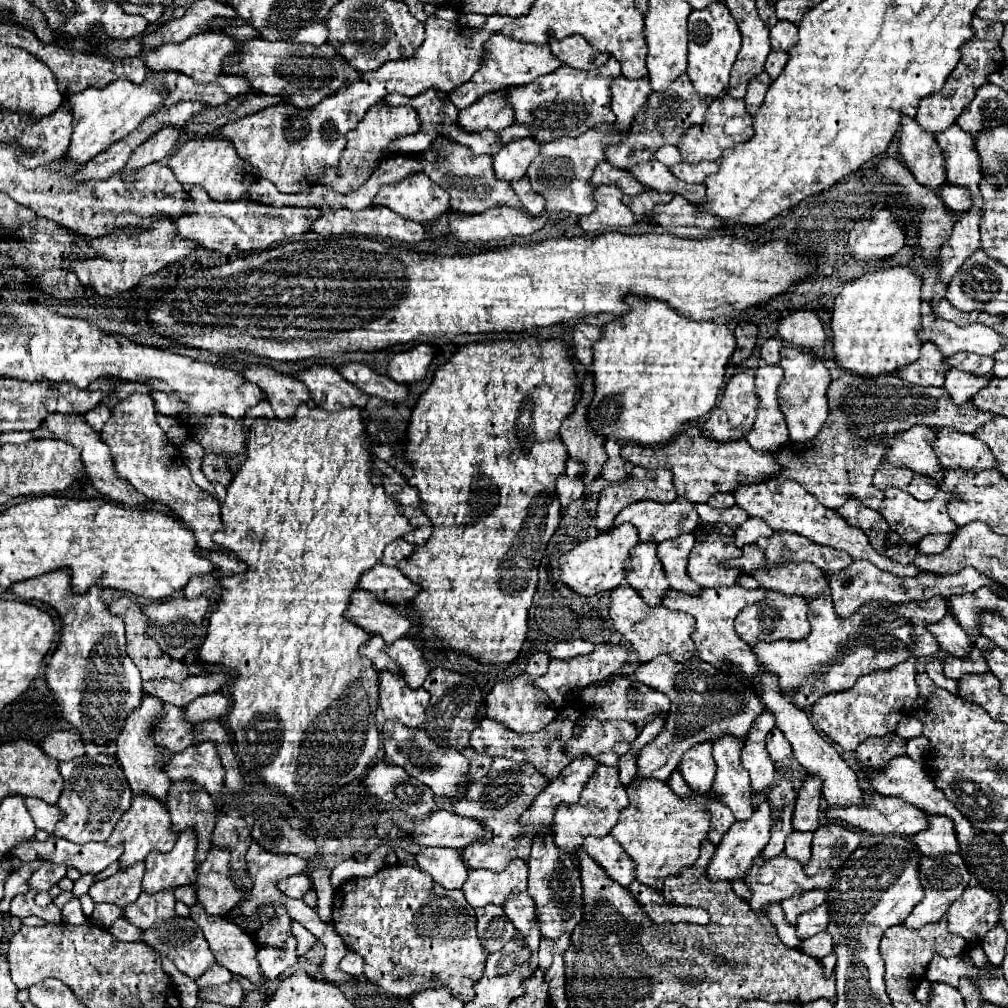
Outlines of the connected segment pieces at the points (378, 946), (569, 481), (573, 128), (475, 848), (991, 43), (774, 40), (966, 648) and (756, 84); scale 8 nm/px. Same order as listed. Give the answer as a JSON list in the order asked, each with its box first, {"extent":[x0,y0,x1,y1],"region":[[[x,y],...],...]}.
[{"extent":[333,867,487,1003],"region":[[[383,867],[371,877],[353,877],[343,883],[333,897],[333,925],[345,945],[365,959],[365,977],[397,997],[409,997],[421,989],[443,987],[455,999],[469,1003],[475,995],[475,981],[483,977],[487,955],[477,937],[475,909],[465,903],[463,891],[443,889],[419,867]]]},{"extent":[557,459,585,509],"region":[[[567,459],[567,471],[565,475],[561,475],[557,479],[557,493],[559,493],[559,501],[561,501],[561,507],[565,509],[571,501],[579,499],[583,495],[583,489],[585,485],[579,483],[579,471],[583,471],[583,465],[581,463],[575,463],[575,459]]]},{"extent":[509,59,621,143],"region":[[[609,59],[603,67],[591,71],[579,71],[567,65],[561,65],[557,71],[547,77],[539,77],[529,85],[509,89],[509,105],[515,111],[517,123],[531,127],[533,137],[539,143],[553,141],[561,135],[579,137],[581,133],[603,125],[615,123],[615,113],[611,111],[611,93],[609,85],[615,77],[621,75],[621,63]]]},{"extent":[453,757,547,871],"region":[[[495,757],[489,773],[473,781],[467,791],[455,799],[453,811],[461,817],[475,819],[483,823],[483,829],[489,831],[493,837],[489,841],[473,843],[471,847],[465,847],[461,851],[463,863],[467,863],[469,869],[489,869],[489,871],[503,871],[511,859],[527,859],[531,851],[531,831],[519,823],[519,817],[525,809],[531,807],[535,795],[547,787],[547,779],[535,771],[531,763],[515,763],[505,757]]]},{"extent":[915,19,1003,133],"region":[[[973,19],[973,29],[975,29],[975,37],[971,41],[967,41],[961,47],[961,61],[955,67],[955,71],[951,71],[947,83],[943,85],[943,89],[939,89],[935,95],[929,95],[927,99],[923,99],[923,103],[919,103],[919,111],[915,115],[915,121],[929,133],[939,133],[949,129],[957,117],[961,115],[961,111],[971,103],[971,99],[975,97],[975,91],[987,83],[987,75],[991,71],[997,69],[997,61],[1003,61],[1003,53],[999,49],[999,41],[1003,35],[1003,23],[997,21],[987,21],[987,19]]]},{"extent":[769,21,797,51],"region":[[[777,21],[777,25],[769,29],[769,39],[773,49],[787,51],[797,43],[797,25],[791,21]]]},{"extent":[927,615,971,657],"region":[[[945,615],[939,623],[927,625],[927,629],[931,629],[931,635],[935,635],[941,649],[953,657],[965,657],[971,651],[971,641],[953,615]]]},{"extent":[745,71,771,115],"region":[[[765,71],[759,73],[759,75],[755,75],[755,79],[751,79],[751,83],[749,83],[749,87],[747,87],[747,95],[745,95],[747,111],[749,111],[751,115],[755,115],[757,109],[761,107],[769,83],[771,83],[771,79],[769,79],[769,75],[767,75]]]}]

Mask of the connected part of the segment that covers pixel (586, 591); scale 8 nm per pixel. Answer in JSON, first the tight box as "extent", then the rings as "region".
{"extent":[559,523,639,595],"region":[[[629,523],[597,535],[593,539],[587,539],[583,543],[579,543],[575,549],[571,549],[569,553],[561,555],[559,559],[559,567],[561,567],[561,581],[575,591],[577,595],[597,595],[601,591],[613,591],[615,587],[619,587],[625,579],[625,561],[629,559],[629,551],[639,543],[637,531],[635,527],[631,527]]]}

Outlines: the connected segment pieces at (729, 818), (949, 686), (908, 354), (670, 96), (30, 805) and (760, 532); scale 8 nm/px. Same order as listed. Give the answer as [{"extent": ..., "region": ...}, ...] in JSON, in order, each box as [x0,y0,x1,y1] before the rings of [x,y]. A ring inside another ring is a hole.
[{"extent":[707,801,735,845],"region":[[[719,801],[707,803],[707,811],[711,813],[711,827],[709,827],[709,831],[707,831],[707,839],[709,839],[713,845],[717,845],[717,843],[723,839],[723,835],[727,833],[727,829],[735,823],[735,817],[733,817],[731,809],[725,807],[725,805],[719,803]]]},{"extent":[927,661,957,693],"region":[[[939,661],[927,663],[927,675],[929,675],[929,679],[931,679],[937,687],[947,689],[949,693],[955,693],[955,691],[957,691],[957,681],[947,679],[947,677],[943,675],[943,669],[941,669],[941,663],[939,663]]]},{"extent":[831,267,921,377],"region":[[[893,267],[869,271],[853,283],[847,283],[841,293],[835,297],[833,315],[831,315],[831,339],[833,353],[841,369],[853,371],[863,377],[889,375],[905,365],[913,363],[919,357],[921,341],[917,339],[917,329],[921,323],[921,279],[909,267]]]},{"extent":[607,73,711,169],"region":[[[685,73],[679,75],[679,79],[675,79],[675,83],[671,83],[671,87],[667,87],[667,91],[651,93],[651,99],[647,99],[647,111],[643,115],[639,115],[639,119],[635,119],[635,131],[631,131],[631,135],[625,139],[631,143],[629,145],[615,143],[615,145],[607,147],[607,163],[615,165],[619,169],[631,167],[639,161],[653,159],[655,149],[659,149],[663,145],[677,145],[689,127],[703,123],[703,115],[705,115],[709,103],[711,103],[711,99],[703,99],[703,97],[695,95],[695,89]]]},{"extent":[25,797,61,835],"region":[[[25,797],[25,807],[27,807],[27,811],[31,813],[31,817],[33,817],[37,829],[43,829],[43,831],[47,831],[49,835],[53,835],[55,823],[61,819],[59,807],[57,807],[57,805],[43,803],[41,799],[35,799],[35,797]]]},{"extent":[733,517,773,547],"region":[[[751,517],[735,529],[735,541],[733,543],[737,547],[743,547],[749,543],[755,543],[759,537],[771,537],[771,535],[773,535],[773,529],[763,519]]]}]

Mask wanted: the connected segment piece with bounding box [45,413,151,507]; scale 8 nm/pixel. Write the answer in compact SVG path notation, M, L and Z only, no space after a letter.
M51 413L51 415L47 415L45 425L53 431L55 439L61 439L65 443L71 443L73 447L79 449L81 459L83 459L83 465L85 465L85 471L89 473L89 481L93 483L93 487L101 495L105 495L107 499L111 499L115 503L123 503L127 507L133 507L133 505L135 507L147 507L147 505L151 505L151 501L147 497L143 497L139 491L135 491L135 487L131 487L129 483L123 483L123 479L117 477L115 467L113 467L113 459L111 459L111 453L109 453L109 447L101 441L101 435L95 433L83 421L83 415L59 415L59 413Z

